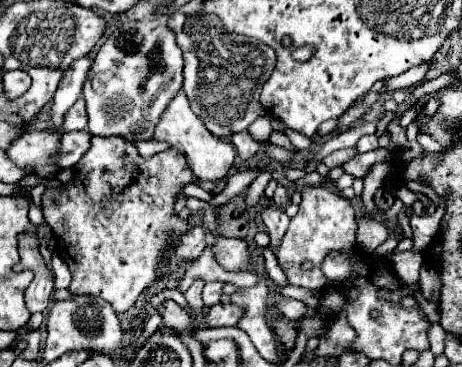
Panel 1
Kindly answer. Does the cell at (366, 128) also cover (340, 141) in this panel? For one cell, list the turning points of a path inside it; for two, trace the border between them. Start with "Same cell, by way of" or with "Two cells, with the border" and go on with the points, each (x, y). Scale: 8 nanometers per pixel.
Same cell, by way of (353, 136)

